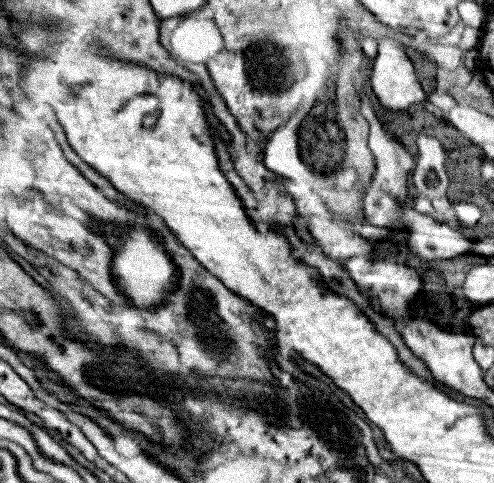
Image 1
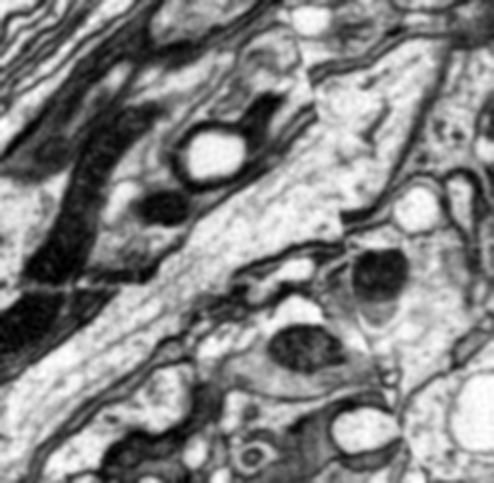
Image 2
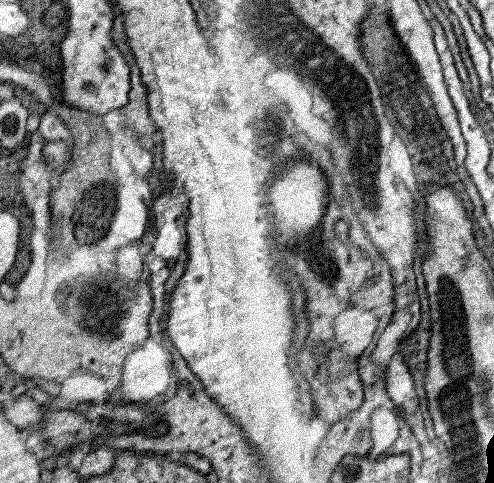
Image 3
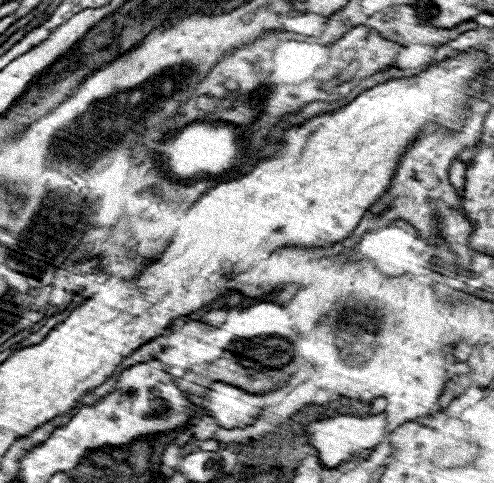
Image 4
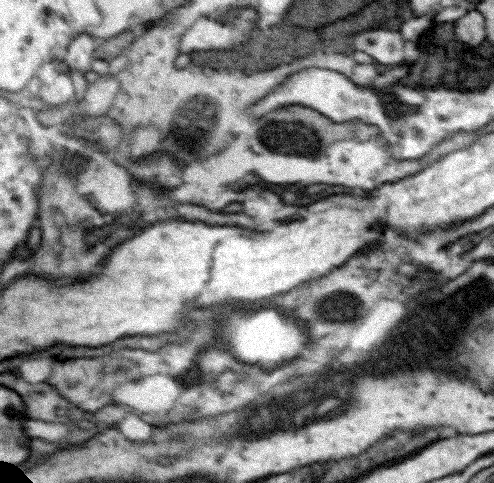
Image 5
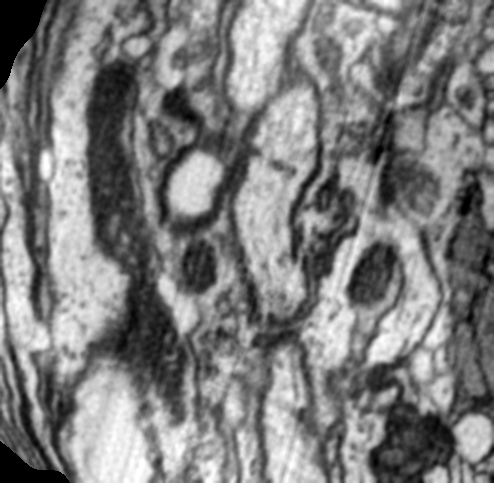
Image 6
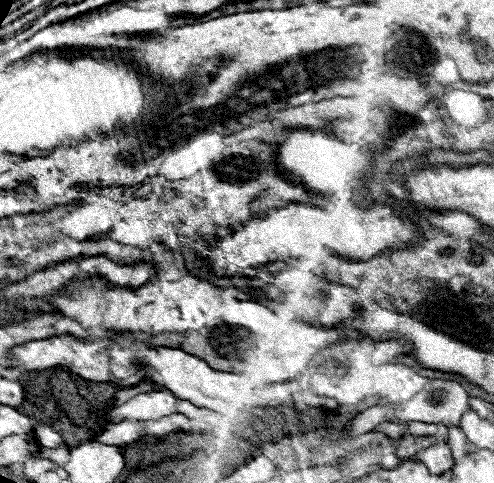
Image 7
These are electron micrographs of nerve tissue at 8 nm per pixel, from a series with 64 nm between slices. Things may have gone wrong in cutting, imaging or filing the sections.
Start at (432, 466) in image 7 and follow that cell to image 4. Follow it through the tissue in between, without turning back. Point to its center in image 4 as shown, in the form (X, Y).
(485, 361)

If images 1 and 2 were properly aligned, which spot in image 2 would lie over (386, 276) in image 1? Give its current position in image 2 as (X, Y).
(168, 397)

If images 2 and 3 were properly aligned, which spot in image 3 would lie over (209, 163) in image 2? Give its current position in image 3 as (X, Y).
(295, 182)

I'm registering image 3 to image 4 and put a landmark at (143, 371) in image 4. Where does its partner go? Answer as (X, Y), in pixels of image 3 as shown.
(121, 86)

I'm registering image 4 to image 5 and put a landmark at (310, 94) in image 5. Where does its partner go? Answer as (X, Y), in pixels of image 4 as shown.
(251, 401)

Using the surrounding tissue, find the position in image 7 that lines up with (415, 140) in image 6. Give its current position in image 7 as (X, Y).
(386, 354)

